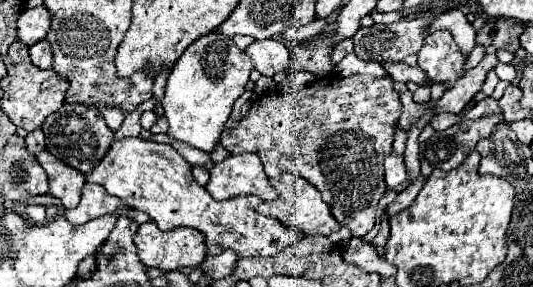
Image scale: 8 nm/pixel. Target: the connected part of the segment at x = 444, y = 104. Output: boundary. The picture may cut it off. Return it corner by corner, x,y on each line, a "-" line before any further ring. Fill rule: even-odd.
485,55
483,61
475,67
475,69
469,69
457,83
453,89
445,91
443,99
437,101
437,113
441,111
447,111
447,113
459,113
483,87
485,83
485,77
491,69
495,69
499,63
497,55

